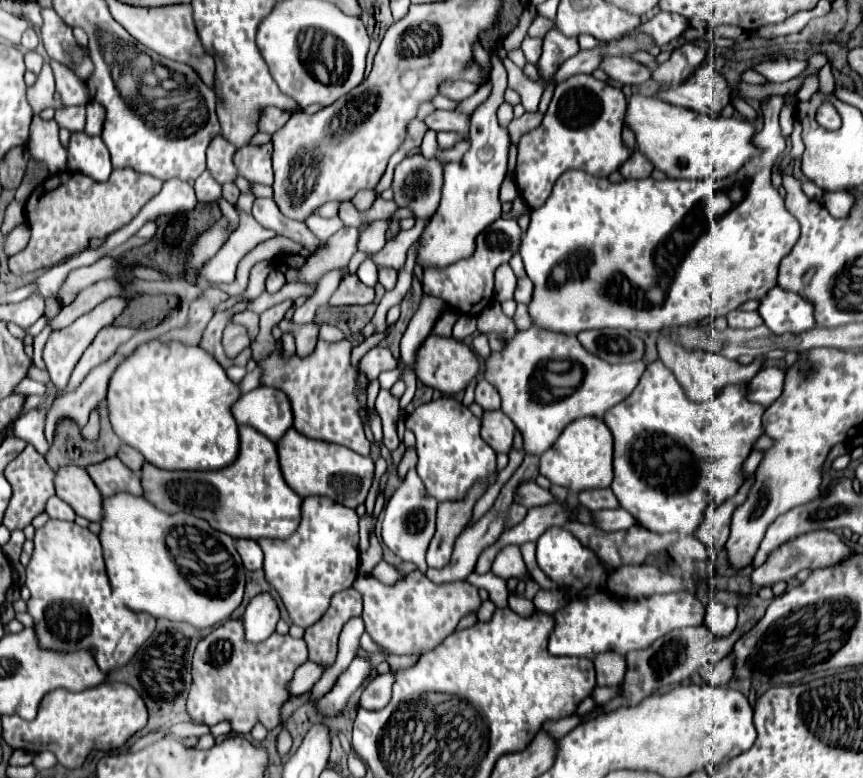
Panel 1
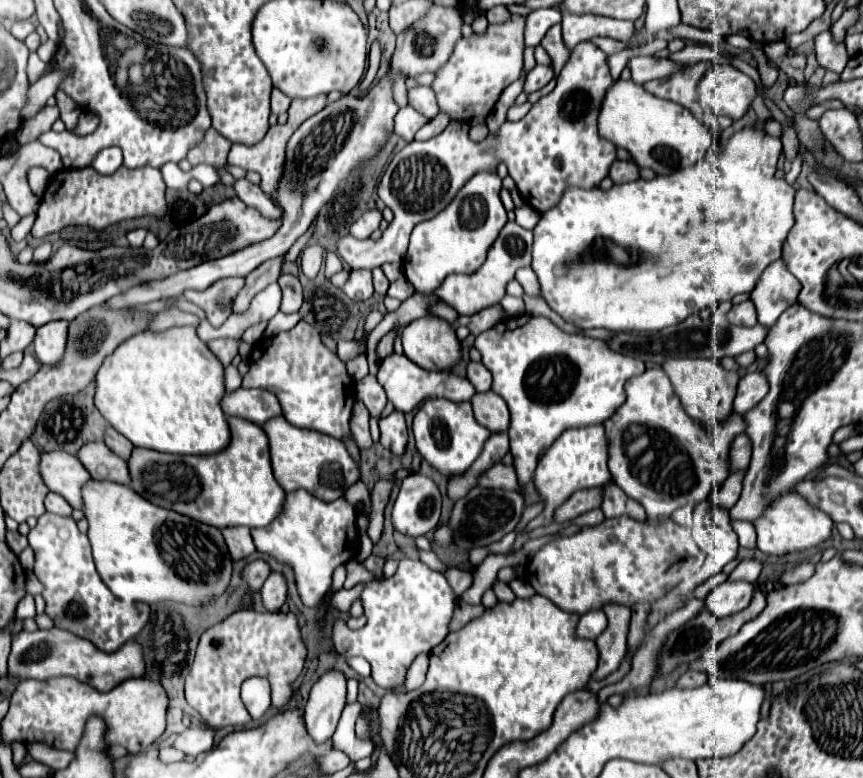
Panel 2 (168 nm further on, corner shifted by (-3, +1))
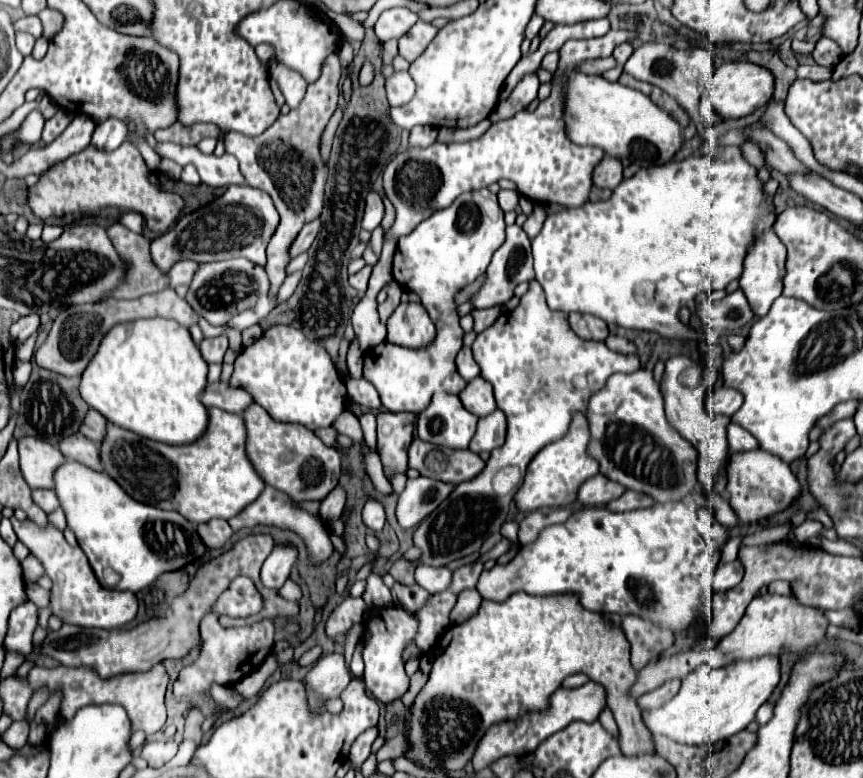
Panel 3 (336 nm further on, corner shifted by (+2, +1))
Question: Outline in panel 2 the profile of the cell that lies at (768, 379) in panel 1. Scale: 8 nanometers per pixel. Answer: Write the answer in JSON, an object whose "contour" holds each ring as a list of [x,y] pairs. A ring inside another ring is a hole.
{"contour":[[[747,372],[737,384],[733,412],[735,414],[749,412],[753,406],[759,404],[759,400],[765,398],[767,392],[769,392],[769,384],[767,384],[763,372]]]}

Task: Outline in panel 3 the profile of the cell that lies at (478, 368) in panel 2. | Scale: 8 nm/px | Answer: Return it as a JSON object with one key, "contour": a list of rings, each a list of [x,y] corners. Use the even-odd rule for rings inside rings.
{"contour":[[[462,348],[456,356],[456,366],[458,366],[458,372],[460,376],[466,380],[466,382],[472,382],[474,378],[480,376],[480,366],[476,364],[476,360],[472,358],[472,350],[470,348]]]}

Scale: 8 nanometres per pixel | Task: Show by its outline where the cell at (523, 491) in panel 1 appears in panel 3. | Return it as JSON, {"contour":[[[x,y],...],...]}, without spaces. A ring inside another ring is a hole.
{"contour":[[[414,440],[408,452],[408,468],[416,468],[426,478],[456,486],[478,476],[486,468],[486,462],[470,450],[454,452],[450,448],[438,448]]]}

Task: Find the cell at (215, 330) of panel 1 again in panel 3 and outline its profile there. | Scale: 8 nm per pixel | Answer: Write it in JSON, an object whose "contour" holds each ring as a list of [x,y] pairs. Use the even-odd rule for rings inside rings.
{"contour":[[[312,220],[312,222],[308,222],[308,224],[300,230],[300,234],[296,236],[296,240],[290,244],[290,250],[288,250],[290,258],[296,258],[298,254],[306,252],[306,250],[312,246],[312,242],[314,242],[318,230],[320,230],[320,220]]]}

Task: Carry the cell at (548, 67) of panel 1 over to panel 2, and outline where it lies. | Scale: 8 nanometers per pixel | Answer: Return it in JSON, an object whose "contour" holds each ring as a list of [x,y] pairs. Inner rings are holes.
{"contour":[[[537,64],[537,66],[527,74],[523,92],[525,92],[525,94],[531,94],[531,92],[535,92],[535,90],[541,90],[545,84],[549,84],[551,78],[553,78],[553,68],[551,68],[551,66],[541,66],[541,64]]]}

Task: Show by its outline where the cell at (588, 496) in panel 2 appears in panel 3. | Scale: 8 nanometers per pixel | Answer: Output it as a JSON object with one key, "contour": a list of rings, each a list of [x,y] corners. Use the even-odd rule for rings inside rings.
{"contour":[[[598,474],[588,478],[580,490],[578,490],[578,502],[584,506],[606,506],[614,498],[622,496],[624,488],[620,484],[614,484],[612,480],[606,480],[606,476]]]}

